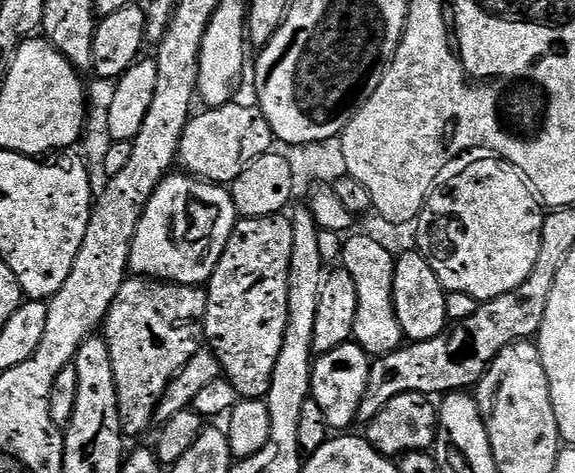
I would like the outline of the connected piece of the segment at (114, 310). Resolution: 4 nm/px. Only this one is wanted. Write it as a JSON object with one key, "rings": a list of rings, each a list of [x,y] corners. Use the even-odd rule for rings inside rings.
{"rings":[[[128,278],[122,283],[120,294],[116,294],[104,321],[104,339],[108,354],[112,354],[112,374],[116,378],[116,402],[123,437],[138,436],[149,424],[155,423],[154,411],[166,393],[166,387],[192,354],[203,347],[205,327],[206,293],[201,287],[149,278]]]}

